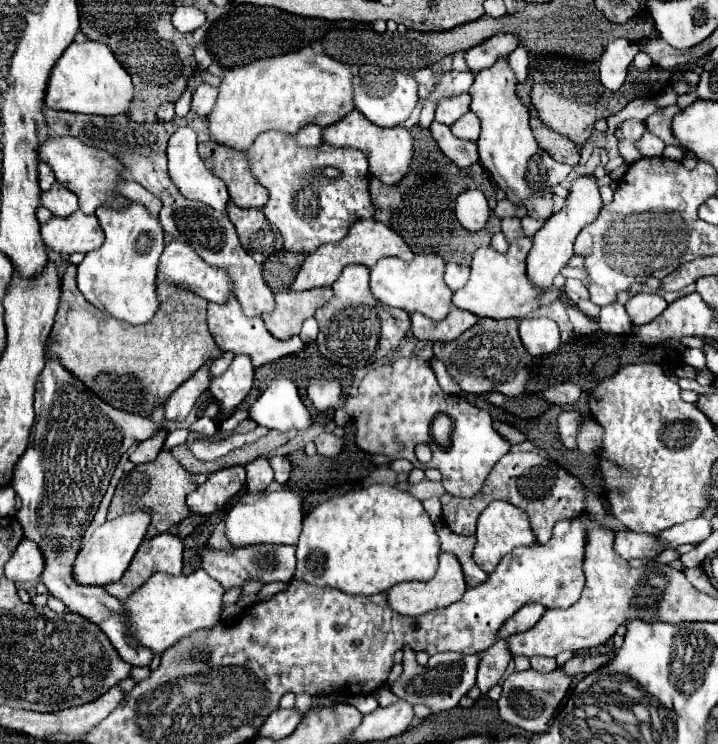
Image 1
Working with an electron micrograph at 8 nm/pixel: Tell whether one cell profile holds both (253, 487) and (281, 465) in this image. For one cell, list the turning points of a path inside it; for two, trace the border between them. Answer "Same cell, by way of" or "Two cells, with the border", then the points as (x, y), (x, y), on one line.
Two cells, with the border (269, 460), (274, 472), (275, 480)

